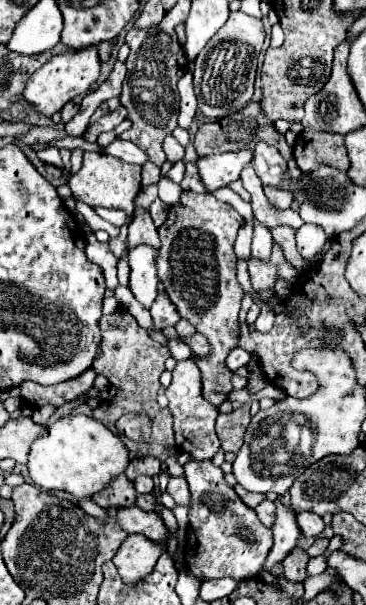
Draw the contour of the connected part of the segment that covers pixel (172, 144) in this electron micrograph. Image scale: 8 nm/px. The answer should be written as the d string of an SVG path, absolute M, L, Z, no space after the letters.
M171 133L165 137L165 143L163 143L163 151L165 151L167 159L169 159L169 161L173 161L173 163L183 159L183 147L177 143L177 139L175 139Z

